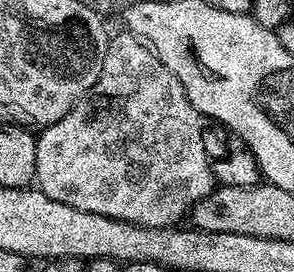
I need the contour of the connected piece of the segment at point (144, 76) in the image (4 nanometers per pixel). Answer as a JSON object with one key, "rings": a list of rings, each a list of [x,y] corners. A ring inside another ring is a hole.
{"rings":[[[115,34],[111,38],[108,49],[102,56],[102,68],[96,85],[92,85],[89,93],[64,118],[56,121],[56,125],[41,128],[36,145],[36,173],[34,174],[36,187],[48,197],[52,197],[52,201],[64,201],[64,205],[72,205],[72,209],[84,209],[84,213],[100,213],[116,221],[135,223],[145,227],[172,227],[181,224],[182,218],[185,215],[187,218],[188,212],[204,197],[208,197],[216,186],[212,159],[211,156],[206,156],[206,139],[202,136],[204,117],[194,108],[192,101],[188,101],[188,93],[184,93],[184,85],[180,85],[180,81],[172,77],[168,65],[164,65],[157,59],[149,46],[137,35],[121,34],[118,36]]]}

